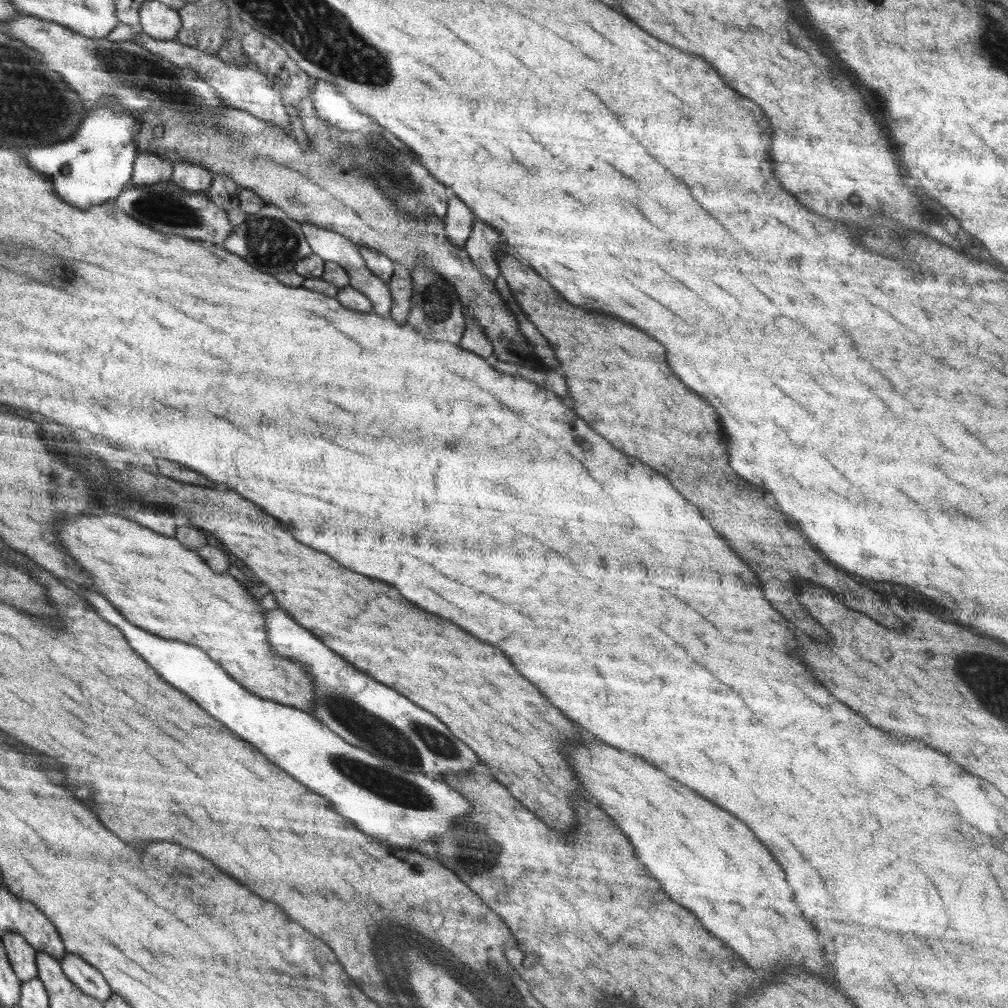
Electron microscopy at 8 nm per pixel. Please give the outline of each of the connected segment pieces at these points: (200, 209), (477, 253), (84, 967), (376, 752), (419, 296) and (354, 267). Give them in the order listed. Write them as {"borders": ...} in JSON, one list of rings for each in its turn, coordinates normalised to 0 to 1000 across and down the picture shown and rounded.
{"borders":[[[[171,179],[157,180],[150,184],[127,183],[113,198],[113,202],[127,208],[131,216],[135,216],[135,206],[137,206],[137,220],[147,220],[147,224],[155,224],[155,228],[159,228],[161,232],[179,232],[183,236],[208,239],[215,243],[222,242],[222,238],[233,225],[226,216],[225,207],[220,207],[209,200],[206,188],[188,191]]],[[[472,216],[460,247],[476,272],[480,272],[488,279],[494,276],[496,269],[492,253],[503,249],[502,240],[498,238],[498,232],[492,226]]],[[[65,946],[59,954],[62,955],[63,966],[83,986],[90,987],[91,990],[98,991],[101,995],[104,995],[106,990],[111,988],[112,984],[105,972],[101,970],[101,966],[95,960],[91,960],[85,952]]],[[[268,605],[262,611],[264,611],[264,629],[266,629],[268,643],[278,653],[298,659],[302,663],[302,667],[312,677],[312,694],[313,695],[312,695],[312,705],[309,709],[345,738],[363,744],[381,756],[383,760],[389,760],[395,764],[405,764],[408,767],[421,767],[433,774],[440,774],[440,769],[466,765],[466,763],[482,765],[480,758],[476,757],[472,748],[464,740],[461,740],[460,736],[456,736],[450,728],[446,728],[446,724],[433,710],[429,710],[423,704],[417,704],[417,700],[413,700],[411,696],[407,696],[405,692],[395,688],[393,685],[355,667],[349,659],[345,659],[335,649],[331,649],[325,641],[321,641],[312,629],[298,623],[286,609],[282,609],[282,605]]],[[[411,263],[408,267],[408,276],[409,297],[407,297],[404,321],[421,335],[454,342],[462,326],[462,319],[460,319],[458,301],[448,281],[444,280],[442,275],[437,274],[437,271],[428,266],[420,266],[419,263]]],[[[300,221],[299,228],[303,232],[304,240],[306,240],[310,250],[325,260],[335,261],[346,276],[346,283],[357,290],[360,290],[369,300],[369,310],[377,313],[386,312],[389,304],[388,288],[385,281],[377,275],[371,273],[363,265],[362,258],[356,250],[356,244],[351,242],[347,237],[329,229],[329,227],[322,227],[310,223],[310,221]]]]}

